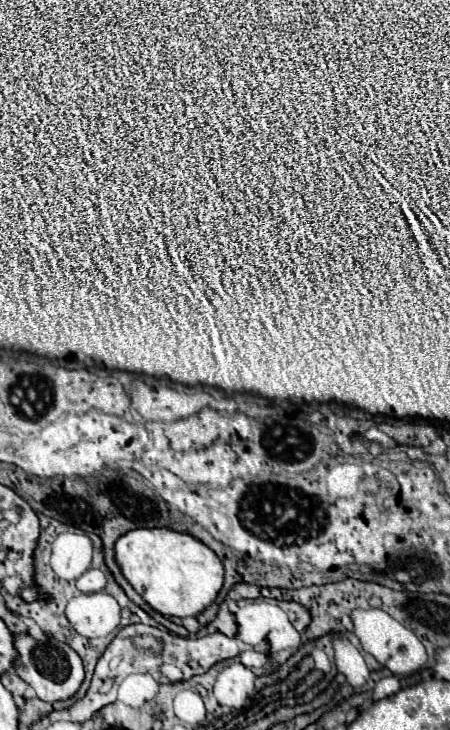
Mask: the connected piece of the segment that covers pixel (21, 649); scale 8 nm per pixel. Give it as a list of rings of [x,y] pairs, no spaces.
[[[20,634],[20,636],[14,636],[14,648],[18,652],[14,672],[24,682],[34,686],[40,700],[46,700],[46,702],[66,700],[66,698],[74,696],[74,692],[80,688],[80,684],[84,680],[84,668],[82,668],[80,656],[70,648],[70,644],[60,642],[56,638],[38,642],[30,634]]]

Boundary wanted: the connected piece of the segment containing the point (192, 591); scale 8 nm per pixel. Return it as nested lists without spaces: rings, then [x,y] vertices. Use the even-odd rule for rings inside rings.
[[[134,528],[114,544],[114,556],[124,578],[160,614],[198,616],[210,606],[224,580],[220,558],[198,538],[170,528]]]

